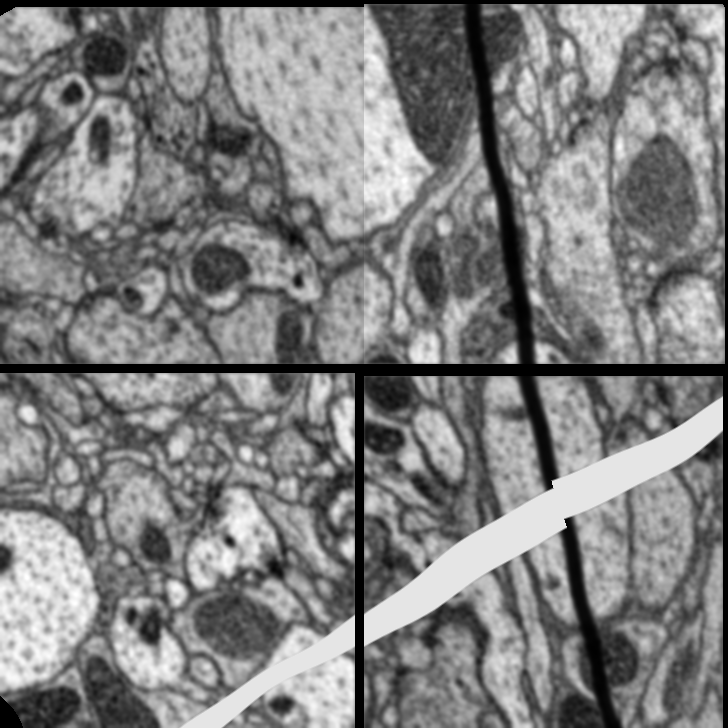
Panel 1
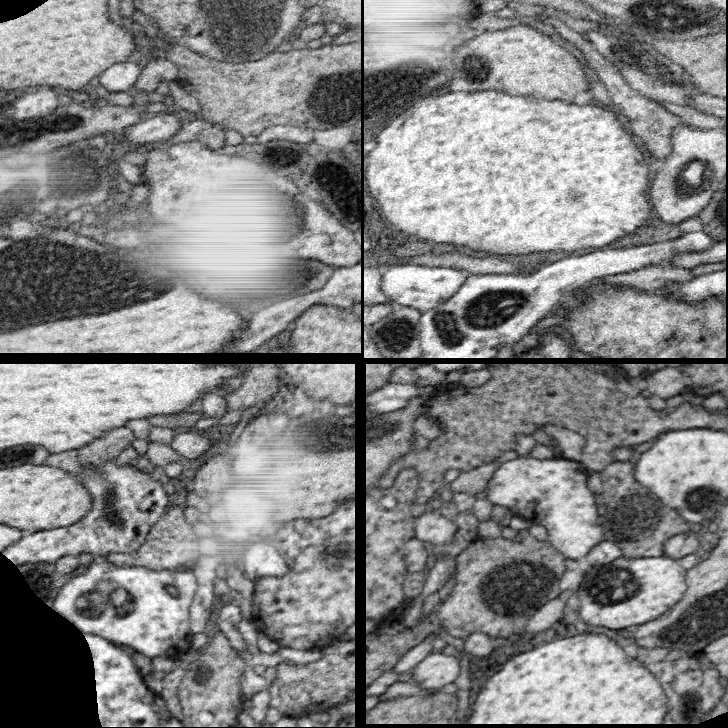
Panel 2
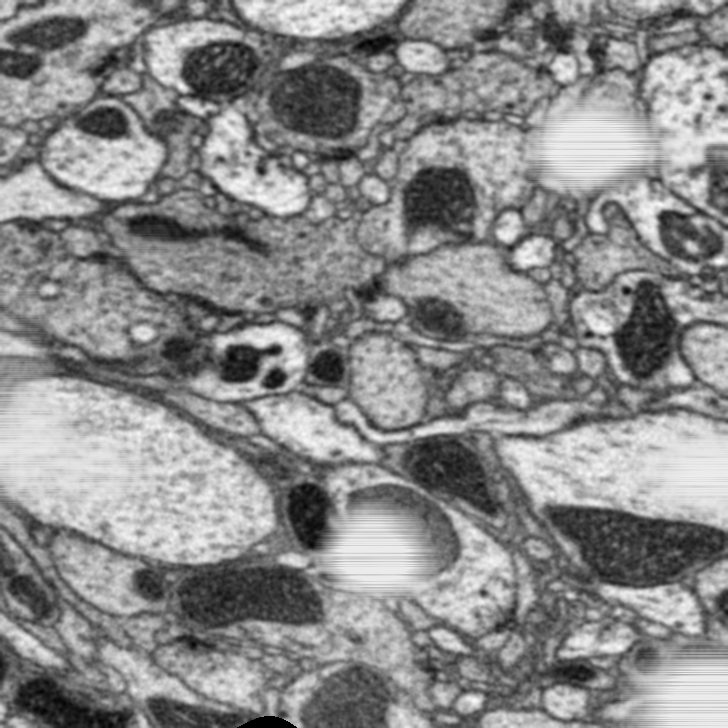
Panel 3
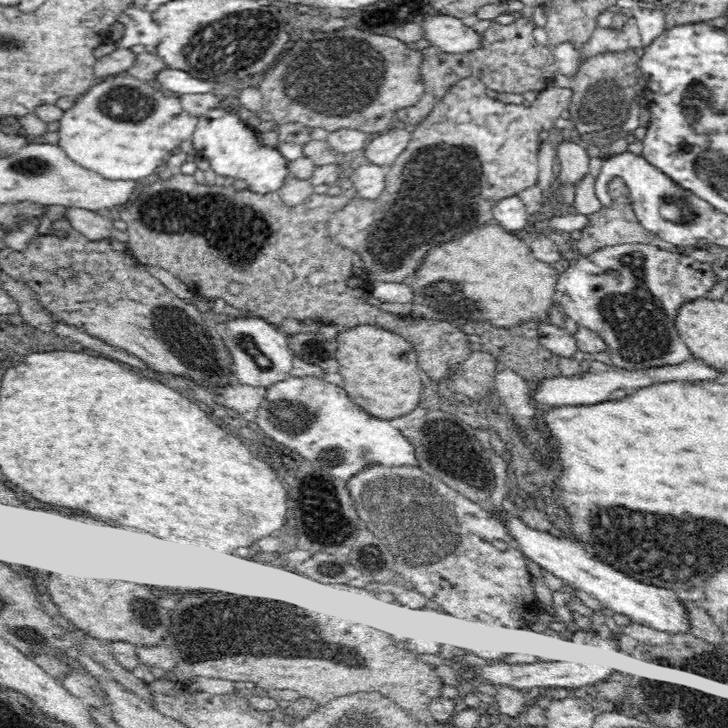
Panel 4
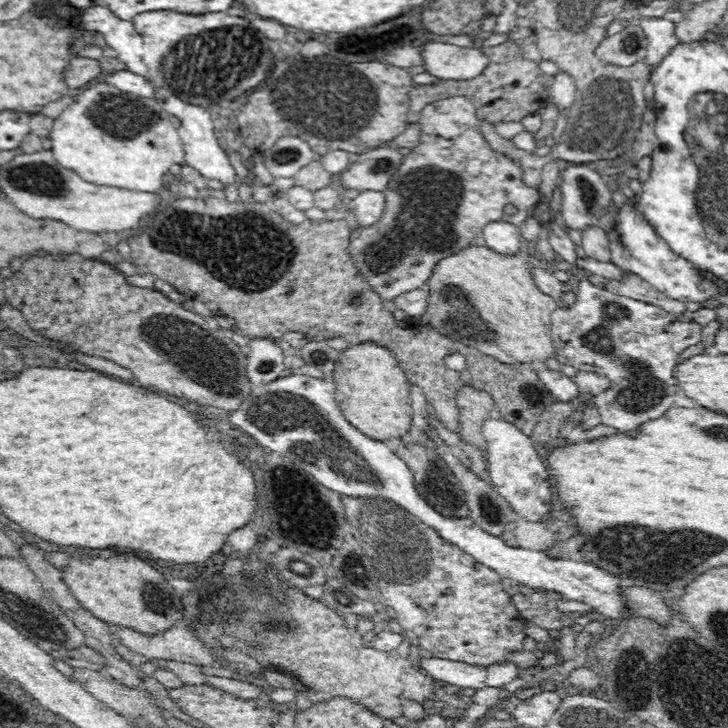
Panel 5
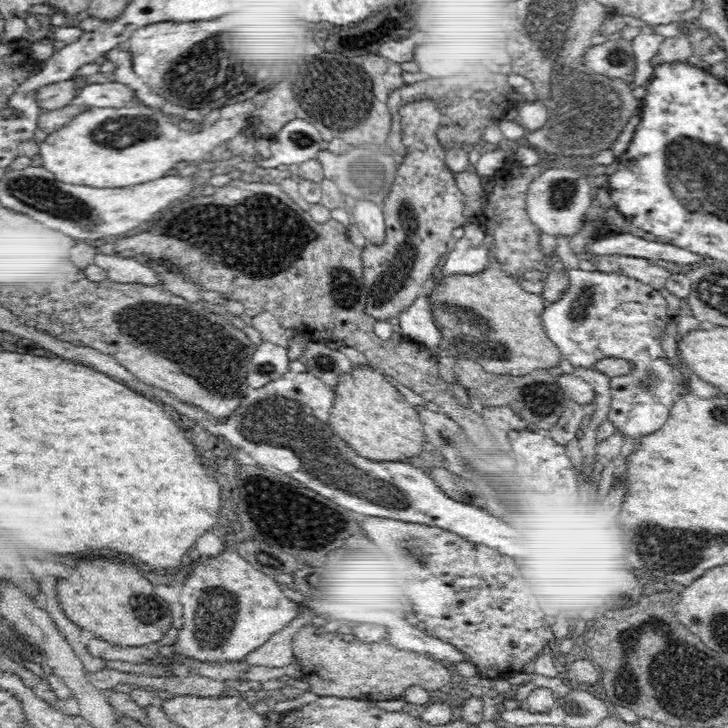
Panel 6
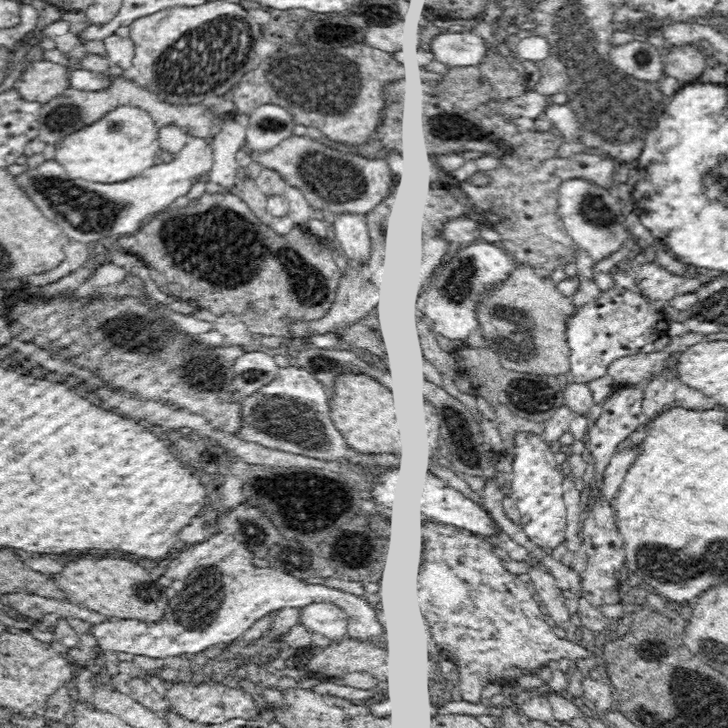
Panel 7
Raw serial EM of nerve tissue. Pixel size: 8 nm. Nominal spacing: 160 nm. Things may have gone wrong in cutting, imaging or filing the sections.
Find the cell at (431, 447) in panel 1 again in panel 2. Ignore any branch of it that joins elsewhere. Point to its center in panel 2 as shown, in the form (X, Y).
(424, 287)

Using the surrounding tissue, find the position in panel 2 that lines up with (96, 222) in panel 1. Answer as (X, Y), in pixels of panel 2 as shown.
(181, 605)

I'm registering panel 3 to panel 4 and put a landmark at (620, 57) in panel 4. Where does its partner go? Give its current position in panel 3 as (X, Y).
(613, 80)

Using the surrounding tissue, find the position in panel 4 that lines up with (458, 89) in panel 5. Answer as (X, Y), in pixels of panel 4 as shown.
(466, 62)

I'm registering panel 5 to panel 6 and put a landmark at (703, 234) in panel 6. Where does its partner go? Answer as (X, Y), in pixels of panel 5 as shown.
(724, 266)

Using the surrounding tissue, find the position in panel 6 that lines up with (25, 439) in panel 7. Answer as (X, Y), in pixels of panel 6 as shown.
(48, 414)

